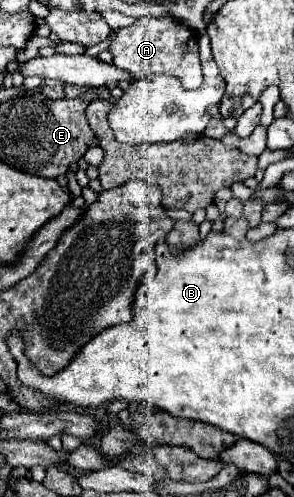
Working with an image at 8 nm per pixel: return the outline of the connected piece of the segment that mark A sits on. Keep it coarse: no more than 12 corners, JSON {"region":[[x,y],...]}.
{"region":[[174,16],[138,18],[112,36],[134,80],[202,84],[198,32]]}

